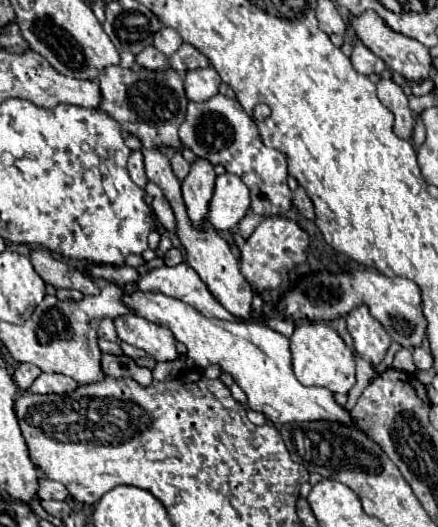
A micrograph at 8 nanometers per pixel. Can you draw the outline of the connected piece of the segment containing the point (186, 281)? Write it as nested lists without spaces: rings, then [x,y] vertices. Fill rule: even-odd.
[[[182,262],[178,266],[172,266],[172,268],[168,268],[168,266],[154,268],[138,280],[138,286],[144,292],[162,292],[162,294],[174,296],[174,298],[194,306],[204,316],[214,316],[214,318],[228,320],[228,322],[240,320],[234,314],[230,314],[210,294],[208,286],[200,280],[200,276],[186,262]]]

